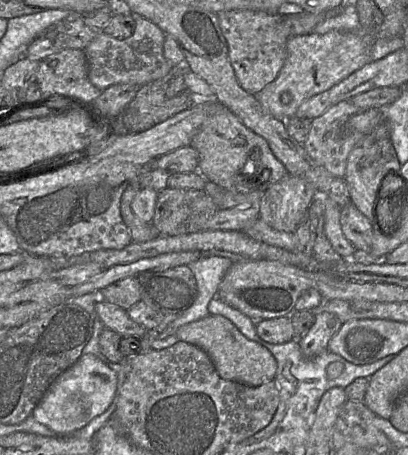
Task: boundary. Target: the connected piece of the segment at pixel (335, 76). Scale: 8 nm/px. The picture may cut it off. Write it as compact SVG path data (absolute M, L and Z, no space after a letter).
M362 27L360 32L330 31L325 34L312 32L306 35L290 37L286 45L287 57L284 65L277 77L255 95L256 99L267 112L276 118L286 120L293 117L305 100L330 89L371 61L371 49L374 39L371 35L367 35Z

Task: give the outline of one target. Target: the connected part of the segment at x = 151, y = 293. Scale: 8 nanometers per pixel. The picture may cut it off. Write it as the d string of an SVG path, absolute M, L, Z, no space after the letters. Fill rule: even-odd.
M187 265L138 276L141 300L164 316L182 314L197 297L197 284Z

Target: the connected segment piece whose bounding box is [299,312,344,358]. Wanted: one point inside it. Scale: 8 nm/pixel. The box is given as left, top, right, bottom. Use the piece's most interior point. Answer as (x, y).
(315, 342)

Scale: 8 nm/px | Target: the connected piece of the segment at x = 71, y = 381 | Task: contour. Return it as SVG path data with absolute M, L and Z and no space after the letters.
M81 355L72 366L54 379L30 416L57 433L72 433L85 427L110 407L117 384L116 373L96 356Z

